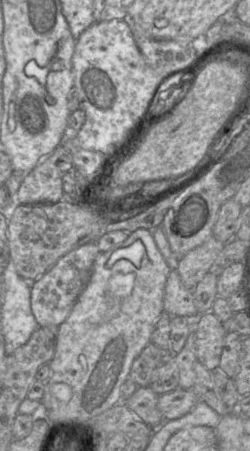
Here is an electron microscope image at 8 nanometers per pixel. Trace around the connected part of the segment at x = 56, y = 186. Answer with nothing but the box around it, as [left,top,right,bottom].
[17,144,66,204]

